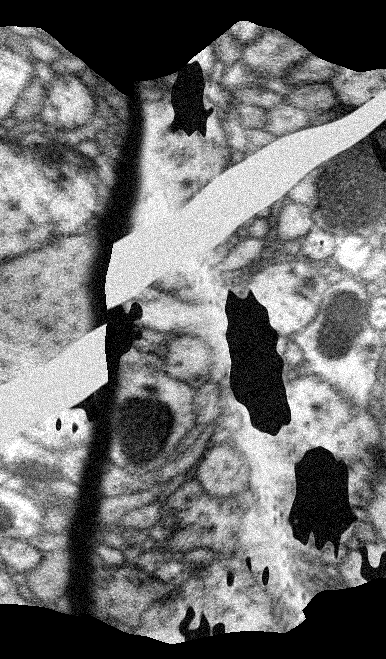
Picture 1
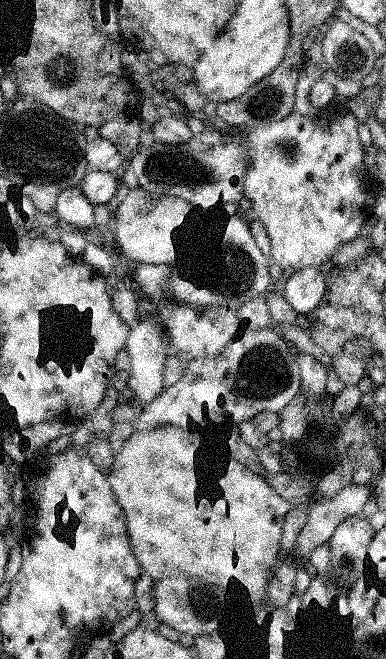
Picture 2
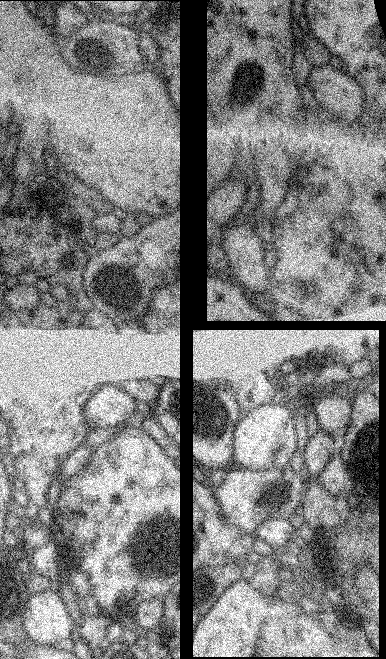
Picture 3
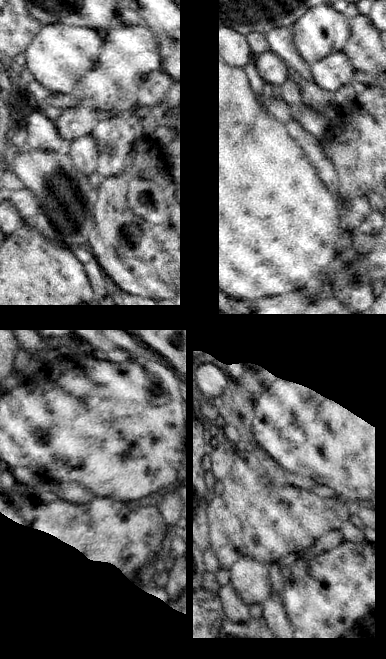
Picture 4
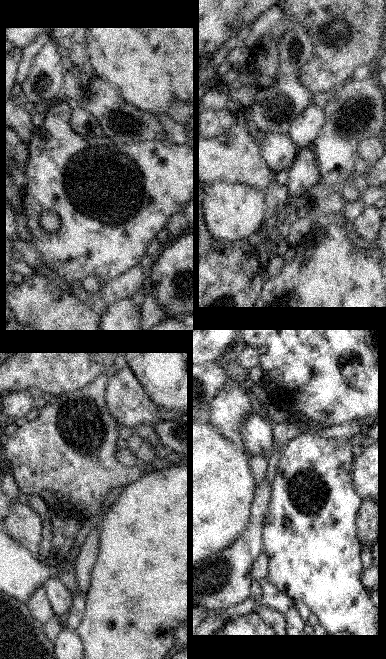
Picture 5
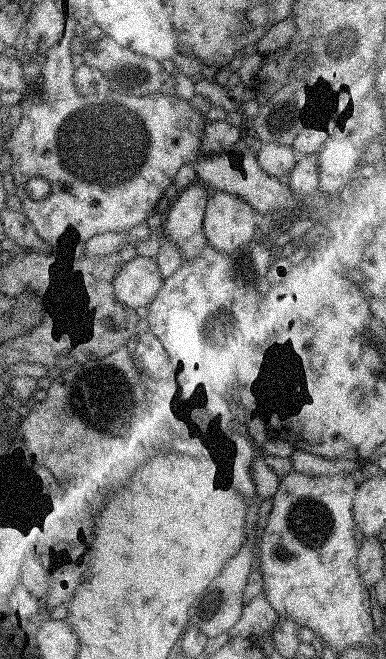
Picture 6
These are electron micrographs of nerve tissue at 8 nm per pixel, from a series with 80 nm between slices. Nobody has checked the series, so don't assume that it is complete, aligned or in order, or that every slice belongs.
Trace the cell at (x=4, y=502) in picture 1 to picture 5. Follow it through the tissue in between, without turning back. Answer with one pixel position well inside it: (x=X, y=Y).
(x=23, y=524)

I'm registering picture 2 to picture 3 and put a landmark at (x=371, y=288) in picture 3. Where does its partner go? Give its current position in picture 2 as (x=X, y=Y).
(x=39, y=294)

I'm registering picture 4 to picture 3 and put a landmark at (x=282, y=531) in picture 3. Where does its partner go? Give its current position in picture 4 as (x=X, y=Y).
(x=156, y=99)

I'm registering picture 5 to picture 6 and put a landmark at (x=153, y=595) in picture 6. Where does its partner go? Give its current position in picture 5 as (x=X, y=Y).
(x=139, y=603)

